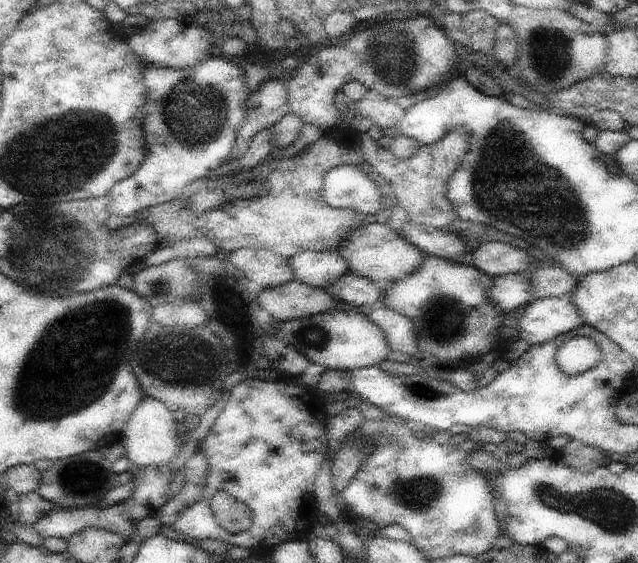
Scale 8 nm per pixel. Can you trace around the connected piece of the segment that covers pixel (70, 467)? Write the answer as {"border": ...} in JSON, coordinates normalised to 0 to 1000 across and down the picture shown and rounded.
{"border":[[[141,799],[130,806],[91,815],[77,835],[66,838],[58,876],[97,902],[135,902],[150,899],[180,861],[183,840],[177,822],[157,803]]]}

